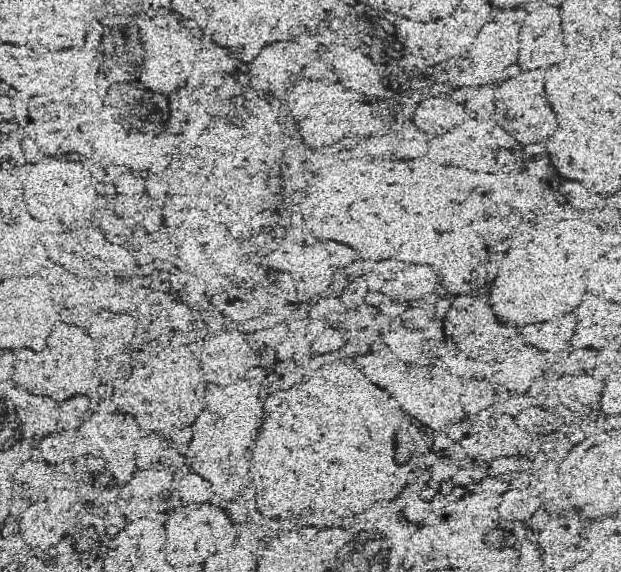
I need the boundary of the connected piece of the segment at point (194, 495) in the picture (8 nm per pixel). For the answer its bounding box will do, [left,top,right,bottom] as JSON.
[180,473,214,503]

